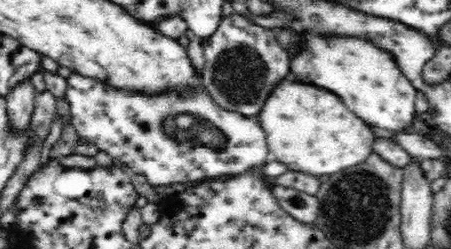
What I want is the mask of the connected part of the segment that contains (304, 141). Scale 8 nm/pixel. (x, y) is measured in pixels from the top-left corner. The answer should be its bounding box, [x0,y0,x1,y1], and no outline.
[257,81,374,178]

